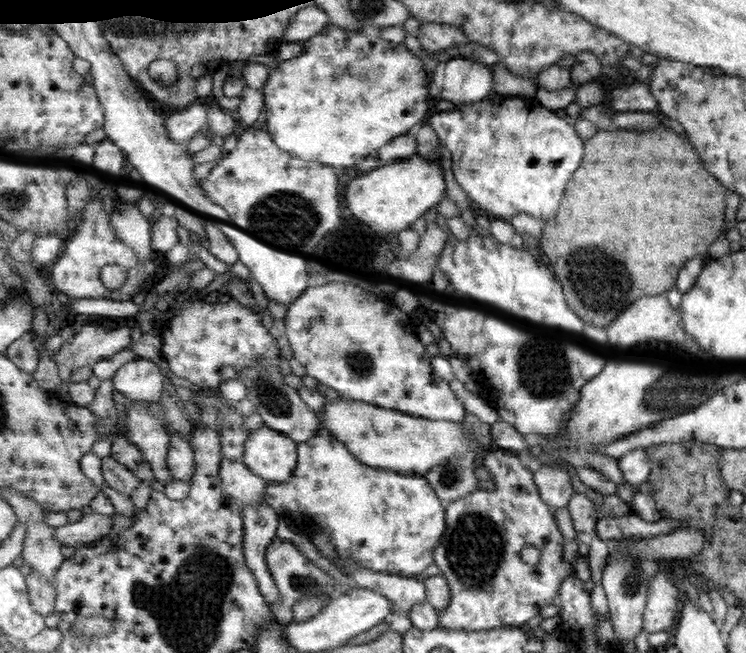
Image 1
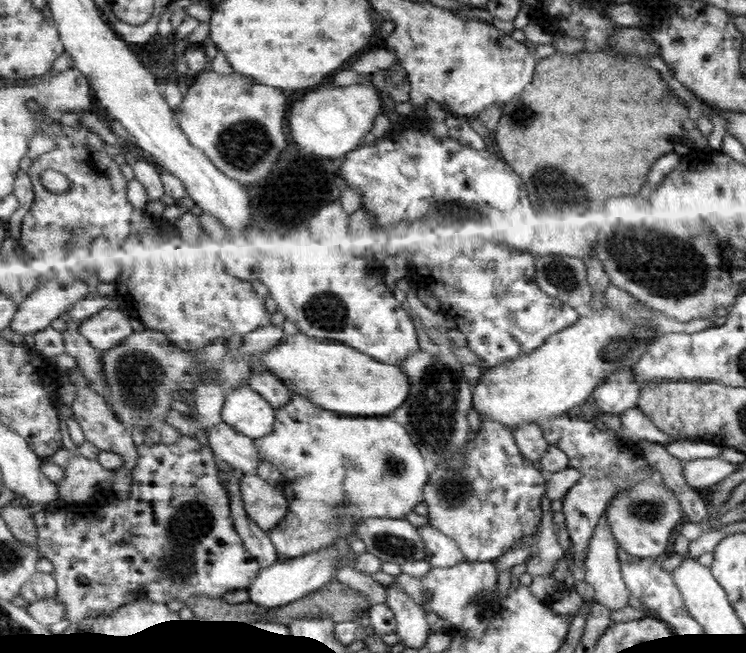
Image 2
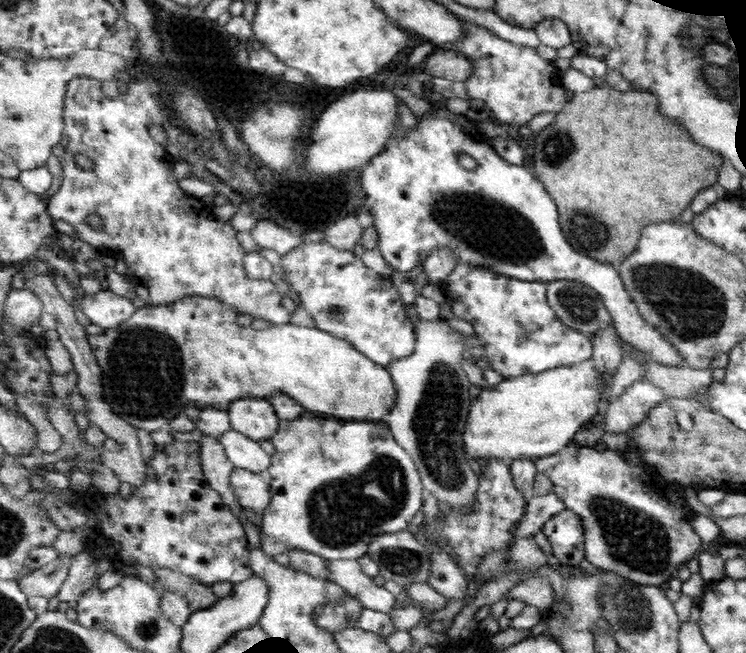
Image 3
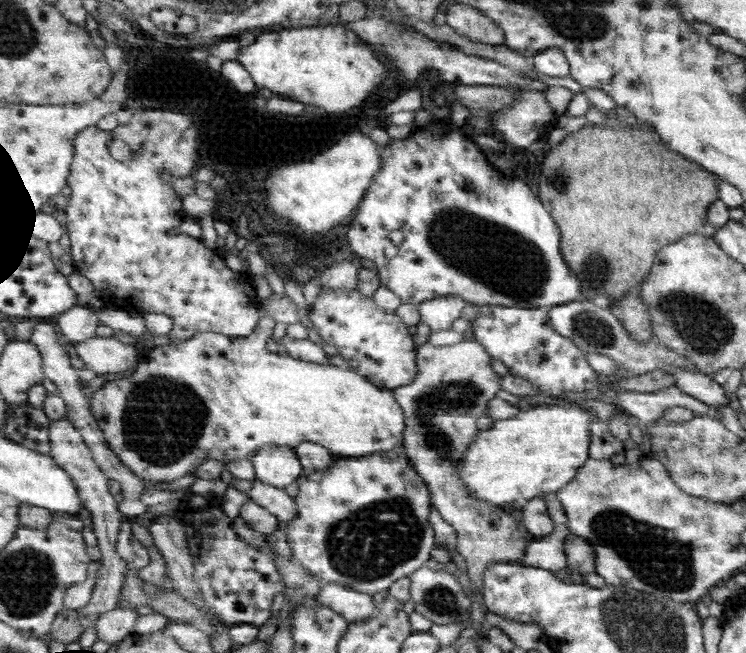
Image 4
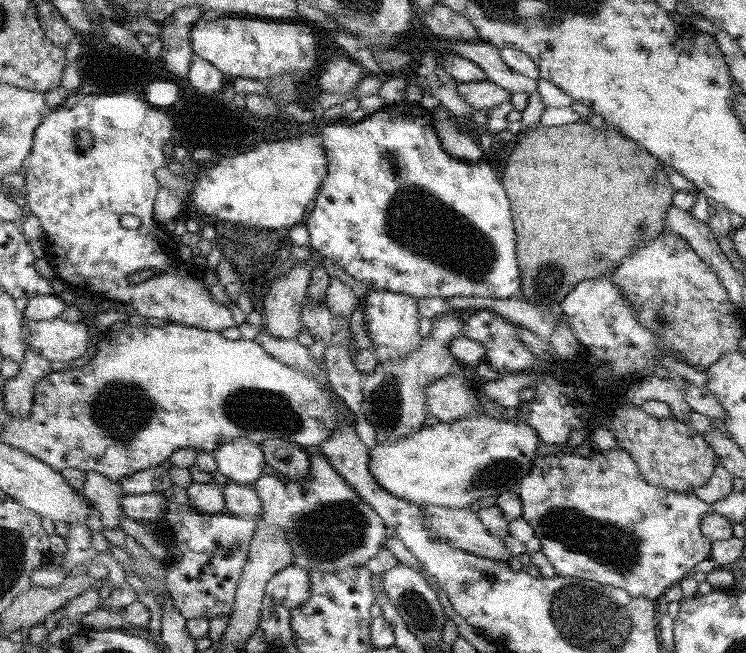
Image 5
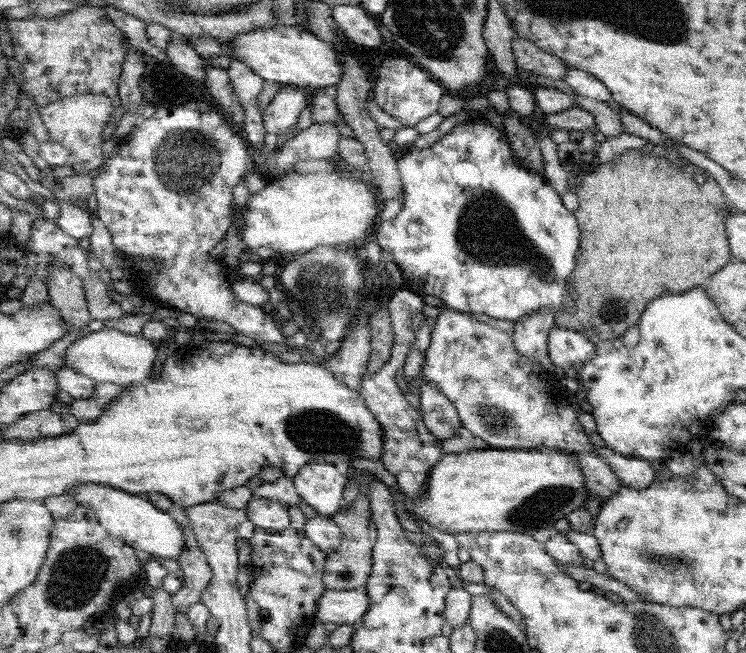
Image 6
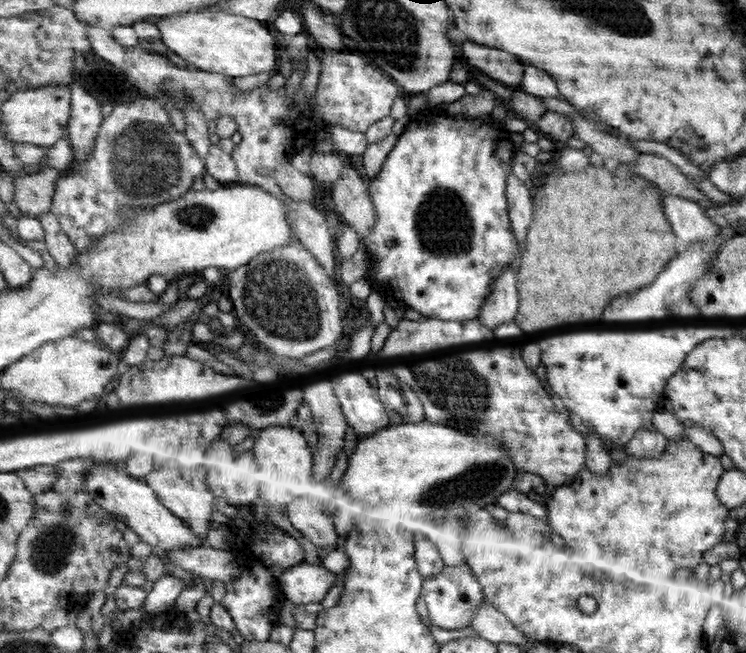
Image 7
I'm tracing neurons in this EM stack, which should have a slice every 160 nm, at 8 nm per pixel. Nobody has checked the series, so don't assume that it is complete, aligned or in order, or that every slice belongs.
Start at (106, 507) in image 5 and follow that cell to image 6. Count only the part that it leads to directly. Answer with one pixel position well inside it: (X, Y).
(198, 575)

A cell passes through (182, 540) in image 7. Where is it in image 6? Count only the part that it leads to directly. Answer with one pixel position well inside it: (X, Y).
(136, 519)

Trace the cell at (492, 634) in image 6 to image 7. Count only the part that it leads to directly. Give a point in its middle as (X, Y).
(490, 624)

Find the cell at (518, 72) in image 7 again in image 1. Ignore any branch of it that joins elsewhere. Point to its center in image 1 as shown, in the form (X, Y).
(434, 38)

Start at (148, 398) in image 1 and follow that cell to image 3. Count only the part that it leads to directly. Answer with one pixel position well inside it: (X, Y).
(107, 311)

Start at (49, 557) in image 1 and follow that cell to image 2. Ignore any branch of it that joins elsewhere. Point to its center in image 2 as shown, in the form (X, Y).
(23, 469)

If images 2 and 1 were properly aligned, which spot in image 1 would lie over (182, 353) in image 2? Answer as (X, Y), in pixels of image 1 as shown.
(208, 403)

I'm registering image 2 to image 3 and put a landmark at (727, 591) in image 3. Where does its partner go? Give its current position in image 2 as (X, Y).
(739, 549)

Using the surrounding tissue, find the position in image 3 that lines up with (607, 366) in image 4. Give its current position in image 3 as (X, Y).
(592, 341)

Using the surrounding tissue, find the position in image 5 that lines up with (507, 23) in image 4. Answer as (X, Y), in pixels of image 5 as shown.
(474, 16)

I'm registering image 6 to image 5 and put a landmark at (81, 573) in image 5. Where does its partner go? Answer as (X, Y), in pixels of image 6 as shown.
(154, 593)

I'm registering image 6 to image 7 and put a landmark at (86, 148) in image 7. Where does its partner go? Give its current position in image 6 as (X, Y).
(131, 147)

